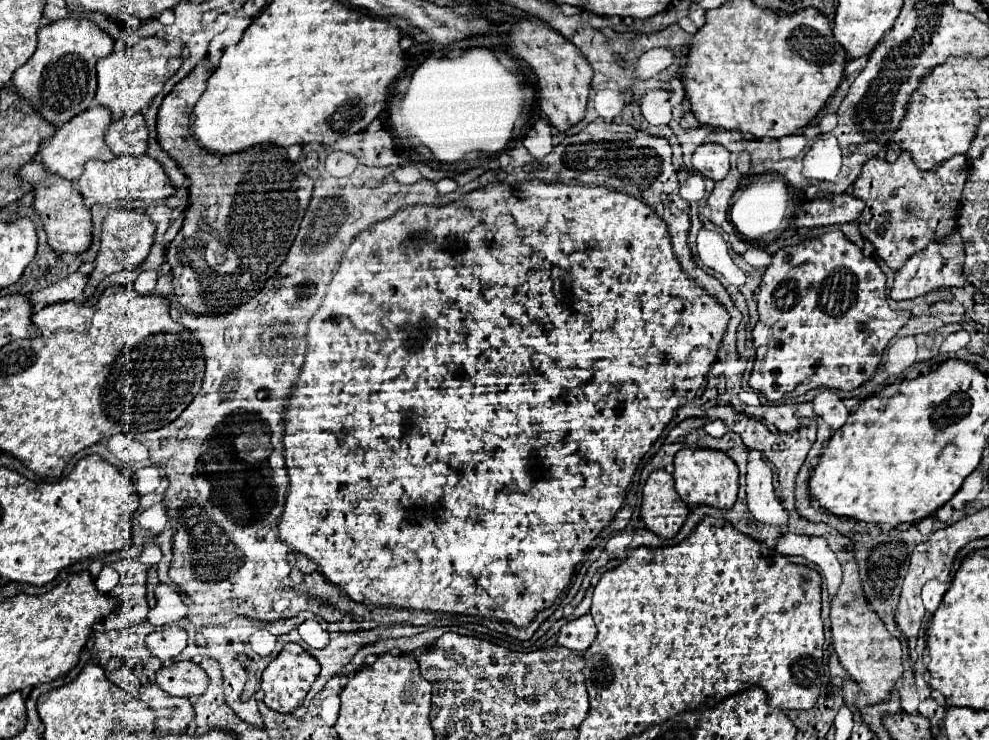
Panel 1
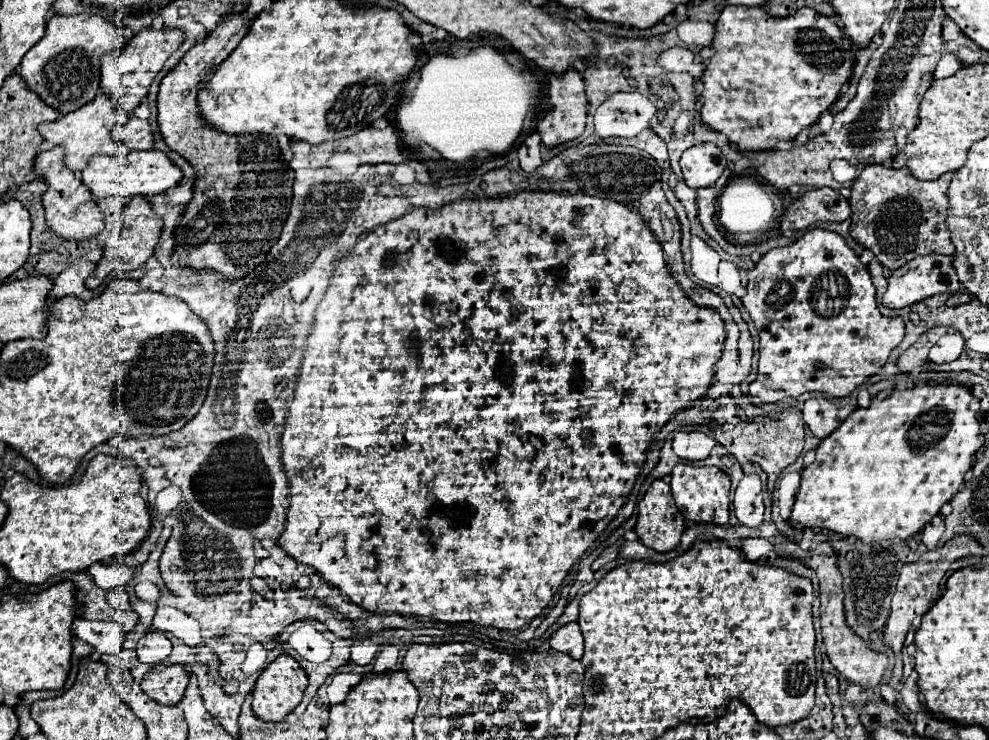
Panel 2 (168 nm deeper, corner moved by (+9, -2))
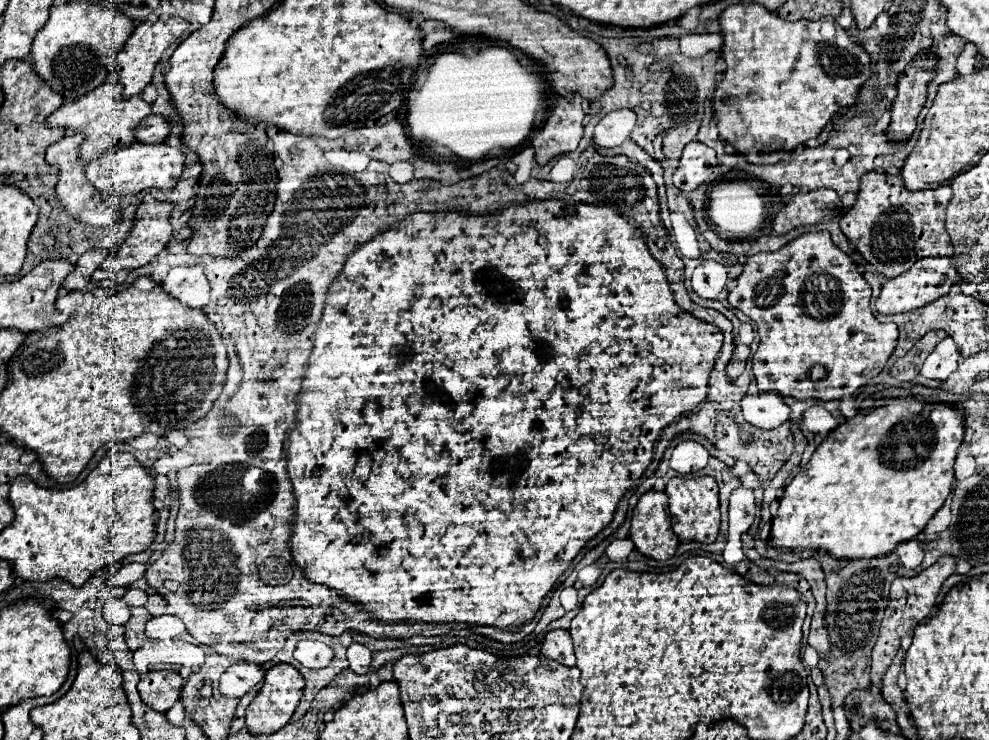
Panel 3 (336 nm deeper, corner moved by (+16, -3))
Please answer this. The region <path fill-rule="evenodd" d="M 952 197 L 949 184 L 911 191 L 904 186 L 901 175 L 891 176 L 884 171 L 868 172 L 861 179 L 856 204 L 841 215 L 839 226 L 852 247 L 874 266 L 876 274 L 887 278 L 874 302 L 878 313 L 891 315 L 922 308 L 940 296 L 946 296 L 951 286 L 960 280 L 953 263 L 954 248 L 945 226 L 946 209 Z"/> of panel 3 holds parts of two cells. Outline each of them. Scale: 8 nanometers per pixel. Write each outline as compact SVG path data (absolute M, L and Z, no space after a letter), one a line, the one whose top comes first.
M871 171L861 179L856 204L841 215L839 226L852 247L874 266L877 275L881 274L887 279L896 278L926 257L953 257L954 248L945 226L946 209L952 197L949 184L911 191L904 186L901 175L891 176L884 171Z
M926 257L896 278L889 278L882 285L882 290L874 302L874 308L882 315L910 312L931 304L940 296L946 296L951 286L960 280L958 271L953 263L953 257Z

